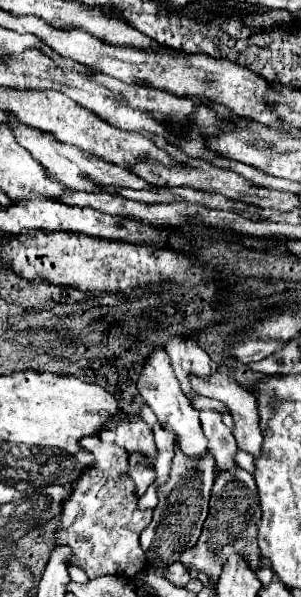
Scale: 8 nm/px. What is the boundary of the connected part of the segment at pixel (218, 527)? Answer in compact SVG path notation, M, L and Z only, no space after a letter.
M240 467L234 469L234 473L216 473L216 481L210 497L210 513L208 519L204 521L202 535L194 547L186 549L180 555L180 563L204 571L212 581L218 581L228 555L242 555L256 571L262 565L260 549L256 545L256 535L258 535L256 523L260 521L260 517L262 511L258 505L258 489L252 475Z

